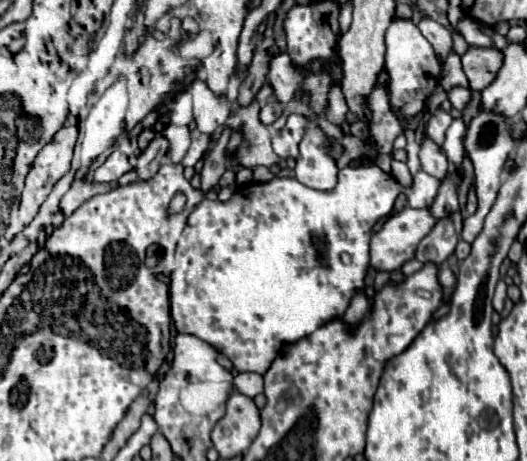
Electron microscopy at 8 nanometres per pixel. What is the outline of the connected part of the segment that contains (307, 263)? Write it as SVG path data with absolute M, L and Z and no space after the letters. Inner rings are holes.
M370 166L370 168L342 168L338 172L338 184L334 190L330 192L320 192L320 190L312 190L304 184L300 184L296 178L280 178L274 176L270 182L250 182L244 186L244 190L234 192L232 198L226 202L214 202L214 200L202 200L194 212L188 216L188 224L178 240L176 246L176 268L170 275L169 295L170 295L170 314L174 320L174 326L180 334L192 334L204 342L208 342L210 346L214 346L218 352L222 352L238 372L256 372L256 374L264 374L270 364L274 362L276 356L280 356L282 346L284 344L294 344L300 338L312 334L316 328L324 326L326 322L332 322L334 318L342 318L352 296L356 294L356 290L364 290L364 278L366 278L366 270L370 266L370 238L372 238L372 228L374 224L384 218L386 214L390 214L394 200L400 192L404 192L410 198L410 206L412 208L426 208L432 198L438 192L438 186L441 181L429 176L425 172L418 172L414 178L412 188L402 188L390 174L382 172L378 166ZM342 254L350 256L350 264L342 262Z

